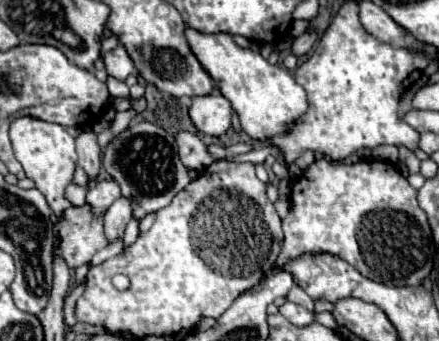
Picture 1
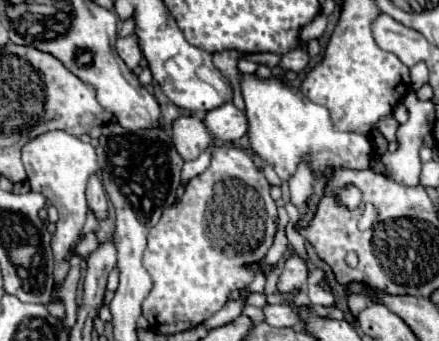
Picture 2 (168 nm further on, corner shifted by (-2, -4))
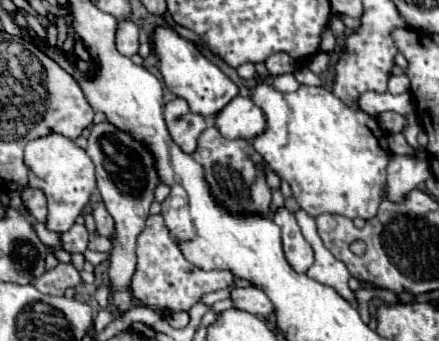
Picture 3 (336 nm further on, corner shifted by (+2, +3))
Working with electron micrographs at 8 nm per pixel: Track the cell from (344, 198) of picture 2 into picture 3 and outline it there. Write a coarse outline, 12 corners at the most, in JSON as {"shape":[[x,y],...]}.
{"shape":[[327,87],[249,97],[263,161],[313,217],[375,217],[391,155]]}

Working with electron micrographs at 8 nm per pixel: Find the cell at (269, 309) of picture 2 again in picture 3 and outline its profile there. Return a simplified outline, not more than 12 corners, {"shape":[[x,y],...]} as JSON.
{"shape":[[257,287],[233,289],[237,309],[267,317],[271,299]]}

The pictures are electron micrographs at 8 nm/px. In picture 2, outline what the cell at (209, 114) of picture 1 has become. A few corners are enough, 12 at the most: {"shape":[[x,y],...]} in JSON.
{"shape":[[231,102],[207,112],[221,142],[247,134],[247,116]]}

